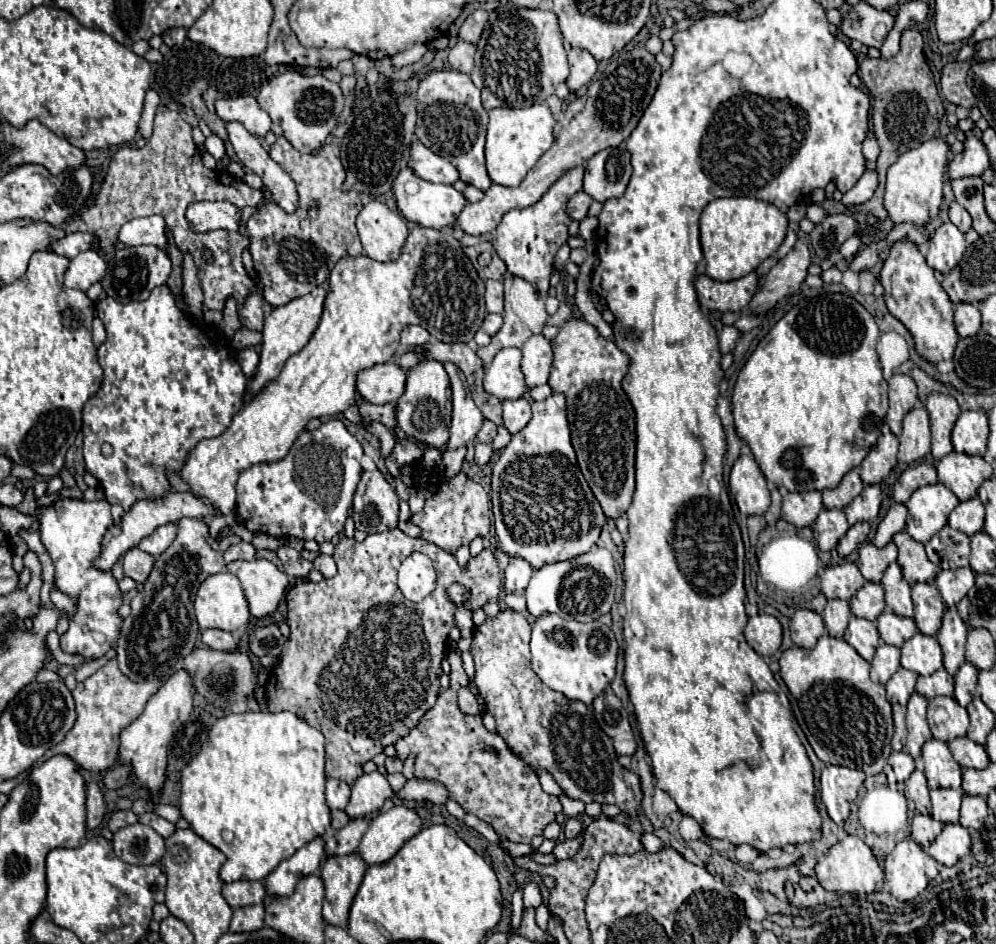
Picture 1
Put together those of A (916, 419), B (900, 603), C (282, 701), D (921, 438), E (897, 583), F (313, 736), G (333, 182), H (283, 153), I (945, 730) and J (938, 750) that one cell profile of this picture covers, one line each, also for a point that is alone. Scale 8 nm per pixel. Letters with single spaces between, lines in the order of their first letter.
A D
B E
C
F
G H
I
J

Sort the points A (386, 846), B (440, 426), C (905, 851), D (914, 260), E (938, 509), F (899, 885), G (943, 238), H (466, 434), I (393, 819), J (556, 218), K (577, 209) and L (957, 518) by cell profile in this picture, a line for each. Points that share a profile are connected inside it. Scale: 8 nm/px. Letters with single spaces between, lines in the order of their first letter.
A I
B
C F
D
E
G
H
J
K
L

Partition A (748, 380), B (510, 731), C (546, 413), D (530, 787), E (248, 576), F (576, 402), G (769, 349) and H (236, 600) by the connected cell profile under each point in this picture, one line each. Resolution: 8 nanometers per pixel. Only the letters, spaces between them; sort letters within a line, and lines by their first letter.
A G
B
C
D
E
F
H

